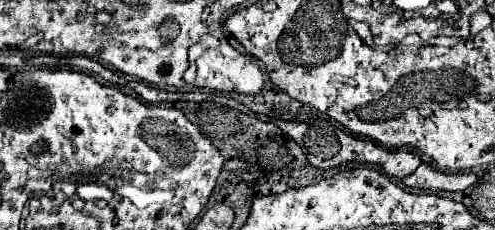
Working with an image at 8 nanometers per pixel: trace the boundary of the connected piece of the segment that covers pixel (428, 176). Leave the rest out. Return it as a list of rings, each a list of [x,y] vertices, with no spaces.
[[[419,165],[415,175],[405,177],[403,183],[411,189],[425,191],[465,191],[467,187],[477,183],[477,175],[473,173],[441,173],[431,165]]]

